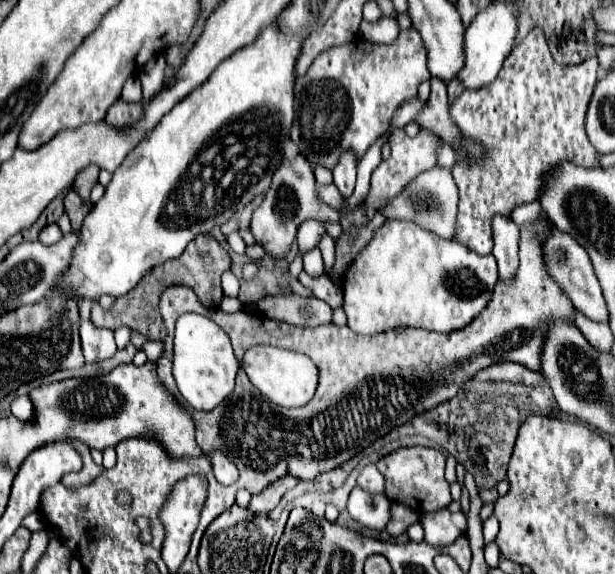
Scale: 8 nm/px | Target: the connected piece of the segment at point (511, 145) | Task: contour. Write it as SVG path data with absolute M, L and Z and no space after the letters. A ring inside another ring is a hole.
M533 29L519 45L513 47L513 51L503 61L503 67L495 81L487 87L475 89L475 91L463 91L455 103L451 103L451 119L455 121L461 137L465 141L477 141L483 147L483 159L475 161L467 157L465 149L453 147L459 161L451 169L455 183L459 187L459 213L455 223L455 241L463 243L471 251L479 255L487 255L493 249L493 235L491 235L491 221L495 215L511 217L511 211L517 205L537 201L545 177L551 175L551 171L559 169L563 161L571 161L579 167L597 167L599 165L599 153L587 141L585 133L585 115L587 105L591 101L591 93L595 87L595 71L597 71L597 57L589 57L581 65L575 67L563 67L557 65L549 53L545 35L541 29Z

